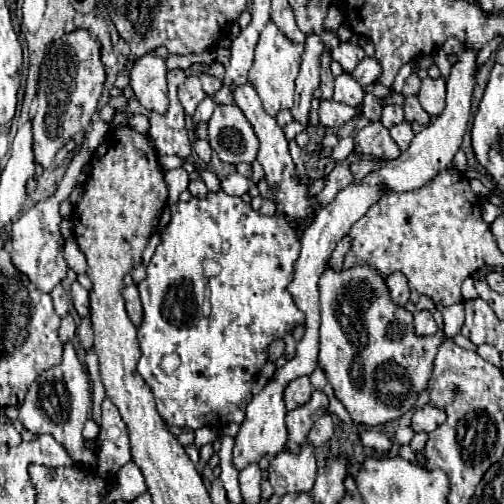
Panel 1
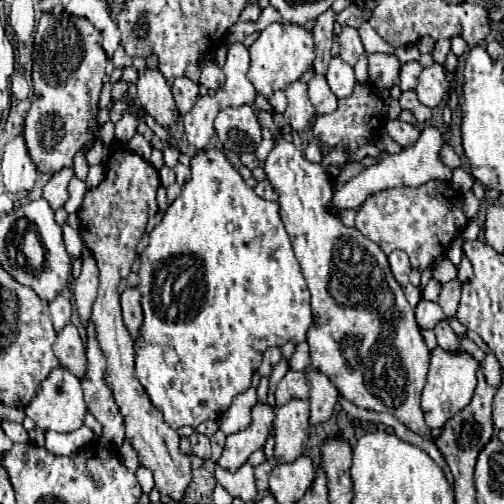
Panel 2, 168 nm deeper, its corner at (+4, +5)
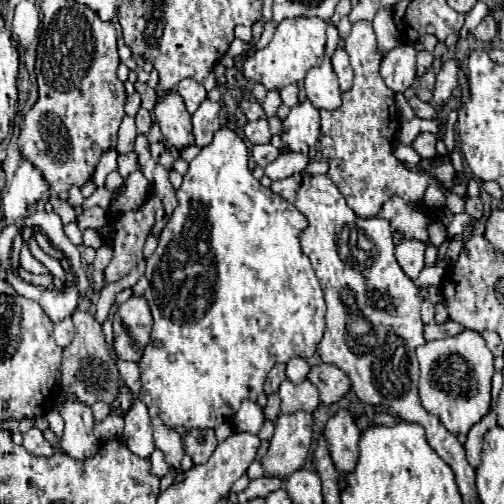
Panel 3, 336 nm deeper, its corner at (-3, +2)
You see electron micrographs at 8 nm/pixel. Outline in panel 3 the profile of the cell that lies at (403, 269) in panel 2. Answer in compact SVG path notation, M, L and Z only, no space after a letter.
M406 239L396 247L396 259L412 281L418 279L418 273L424 267L424 251L426 251L426 243L418 239Z

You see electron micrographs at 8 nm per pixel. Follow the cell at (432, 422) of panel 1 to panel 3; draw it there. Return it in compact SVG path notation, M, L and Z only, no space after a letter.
M464 329L454 337L428 341L416 349L420 363L420 403L422 407L440 417L450 433L468 433L492 407L490 381L494 375L494 355L486 347L478 331Z

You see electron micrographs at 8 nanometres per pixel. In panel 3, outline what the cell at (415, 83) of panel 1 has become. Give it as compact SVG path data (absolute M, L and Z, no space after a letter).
M418 51L418 65L416 65L416 75L418 75L418 77L422 77L422 75L424 75L424 73L430 69L432 61L434 61L434 55L432 55L430 51Z

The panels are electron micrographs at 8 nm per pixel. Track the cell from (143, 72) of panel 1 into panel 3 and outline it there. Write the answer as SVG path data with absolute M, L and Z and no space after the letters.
M176 91L166 93L164 97L158 99L154 107L154 115L160 125L162 135L166 137L168 147L182 151L184 147L194 145L190 113L186 111L186 105Z

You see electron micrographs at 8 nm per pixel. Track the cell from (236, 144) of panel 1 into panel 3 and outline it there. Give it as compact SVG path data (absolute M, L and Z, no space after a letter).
M258 119L254 123L246 123L242 129L244 137L252 143L252 145L262 145L262 143L270 143L270 129L268 129L268 121L266 119Z

